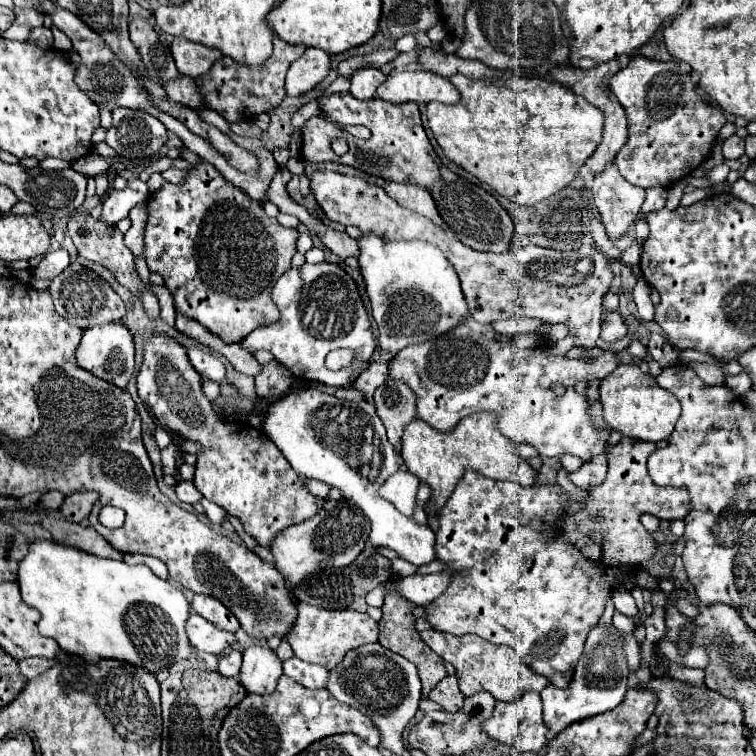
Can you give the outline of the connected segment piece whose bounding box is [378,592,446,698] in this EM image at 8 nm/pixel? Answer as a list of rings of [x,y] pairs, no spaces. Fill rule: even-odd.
[[[396,592],[388,594],[386,600],[384,600],[384,606],[382,606],[382,620],[380,620],[380,638],[378,642],[382,646],[386,646],[388,650],[408,658],[410,662],[416,664],[418,668],[418,674],[420,674],[420,680],[422,680],[422,694],[424,698],[428,696],[428,692],[446,676],[446,670],[444,670],[444,660],[438,658],[438,654],[434,654],[420,638],[420,634],[416,632],[414,628],[414,616],[412,616],[412,608],[414,604],[408,602],[406,598],[398,596]]]

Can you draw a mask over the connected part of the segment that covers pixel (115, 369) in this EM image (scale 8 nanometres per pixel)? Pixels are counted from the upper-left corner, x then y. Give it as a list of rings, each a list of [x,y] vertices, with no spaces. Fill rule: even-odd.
[[[106,322],[88,328],[76,350],[76,362],[84,370],[90,370],[94,376],[104,378],[110,384],[126,386],[134,372],[134,342],[130,330],[122,322]]]

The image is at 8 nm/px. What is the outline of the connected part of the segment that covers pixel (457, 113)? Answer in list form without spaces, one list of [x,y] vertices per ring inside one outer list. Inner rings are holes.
[[[392,70],[386,82],[378,88],[376,98],[386,102],[416,102],[428,104],[426,116],[428,126],[444,150],[444,154],[466,172],[474,174],[478,180],[486,182],[498,194],[522,204],[532,206],[540,200],[550,198],[552,194],[566,188],[580,166],[590,158],[602,138],[604,114],[592,106],[586,98],[574,94],[568,86],[548,80],[548,78],[482,78],[474,80],[462,74],[454,74],[450,80],[434,72],[410,72],[410,70]]]

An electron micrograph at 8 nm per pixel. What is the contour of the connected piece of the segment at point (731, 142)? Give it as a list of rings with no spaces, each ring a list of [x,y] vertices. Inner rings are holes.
[[[736,134],[730,136],[730,138],[724,140],[724,144],[722,144],[722,154],[724,154],[726,160],[730,160],[730,158],[736,160],[736,158],[740,158],[740,156],[744,154],[744,140],[738,138]]]

